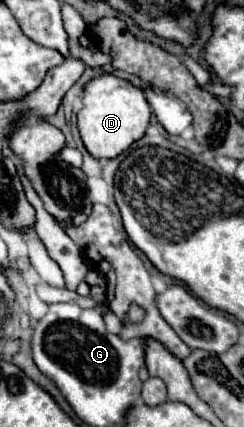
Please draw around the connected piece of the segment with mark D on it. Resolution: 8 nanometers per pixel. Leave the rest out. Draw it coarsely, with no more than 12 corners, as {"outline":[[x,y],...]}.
{"outline":[[111,72],[85,84],[79,134],[117,158],[149,126],[143,90]]}

